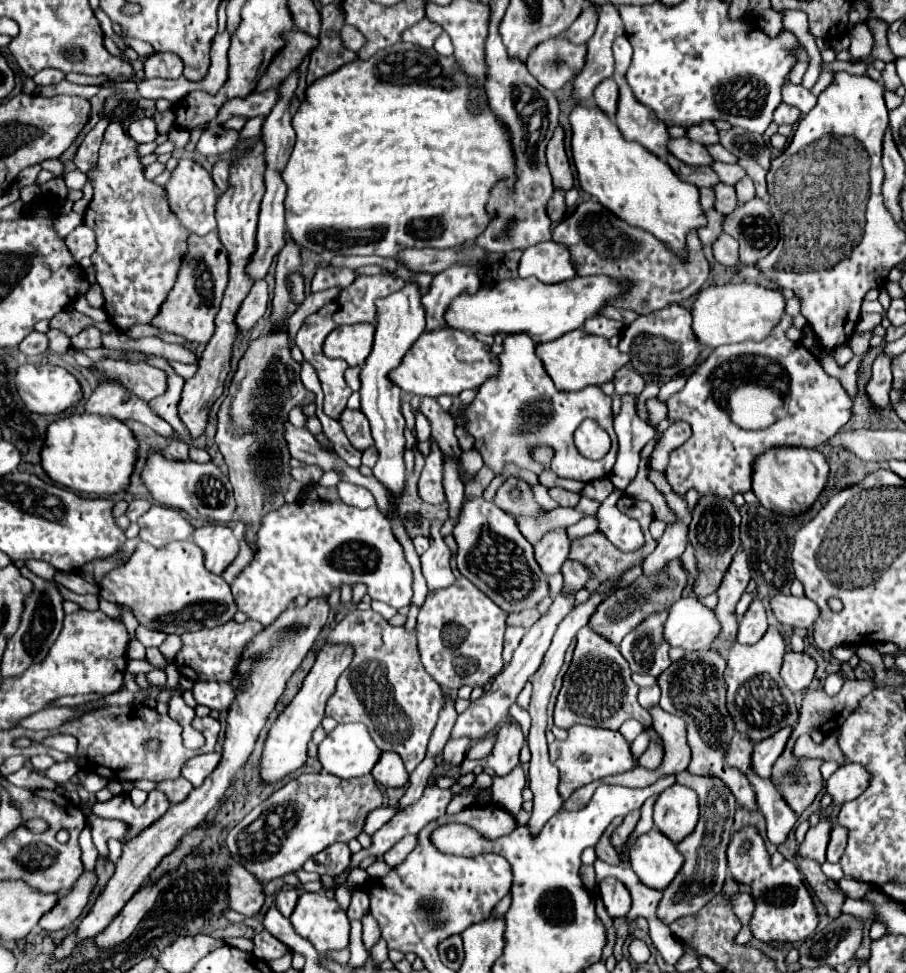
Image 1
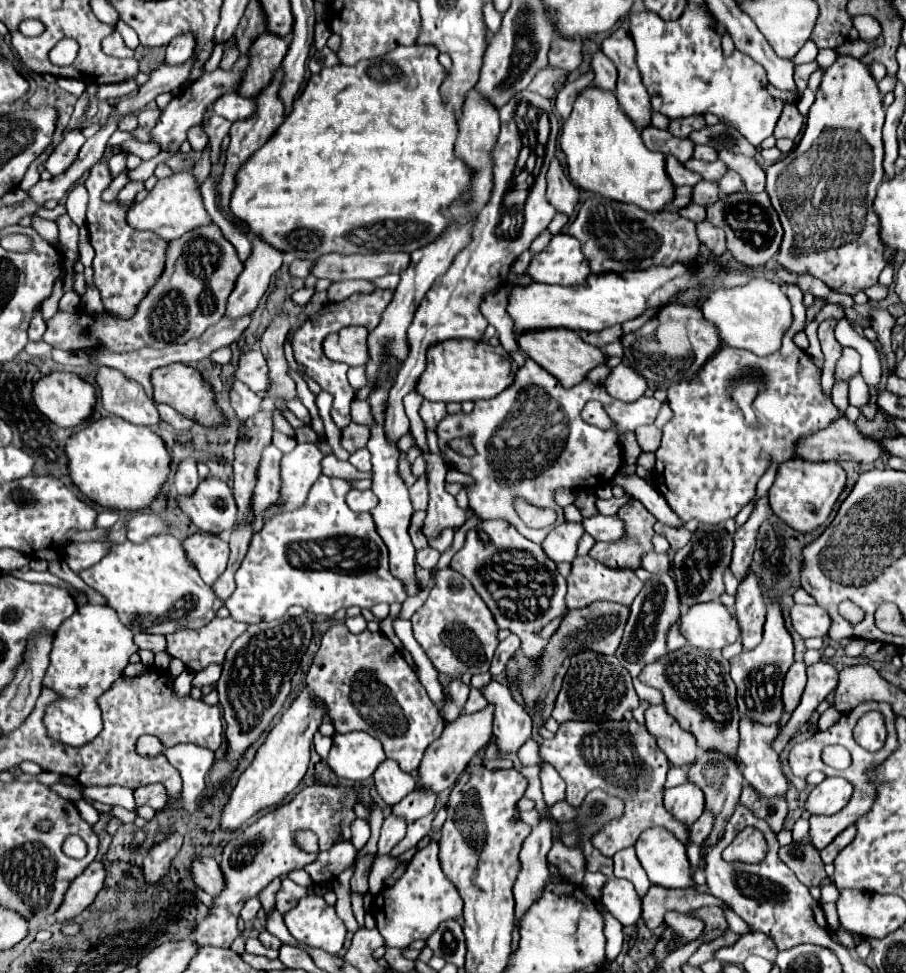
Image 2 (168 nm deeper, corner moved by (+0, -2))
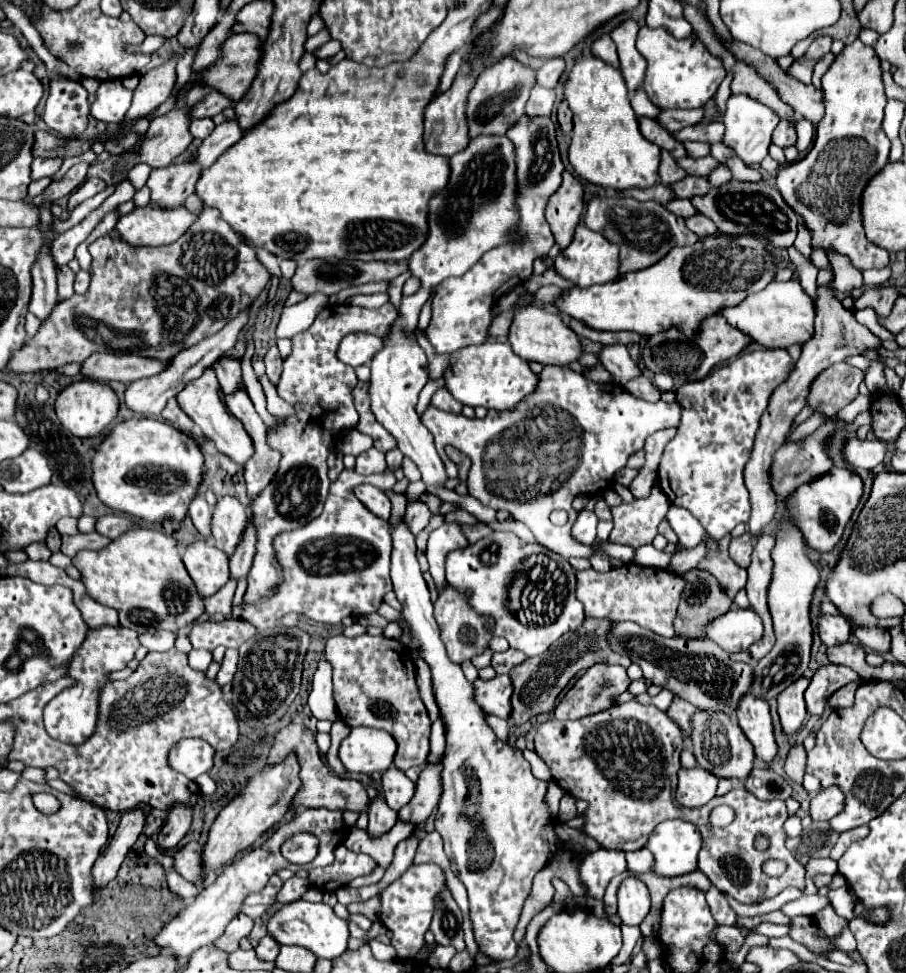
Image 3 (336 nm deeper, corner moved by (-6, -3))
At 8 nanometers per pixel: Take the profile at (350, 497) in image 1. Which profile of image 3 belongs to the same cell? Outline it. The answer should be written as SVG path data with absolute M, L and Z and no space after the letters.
M359 485L355 489L355 495L373 515L377 515L381 519L391 517L391 501L387 499L387 495L381 489L377 489L373 485Z

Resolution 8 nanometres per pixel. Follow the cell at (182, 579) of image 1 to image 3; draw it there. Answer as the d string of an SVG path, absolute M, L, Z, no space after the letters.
M145 527L127 531L127 535L121 535L119 539L111 541L107 547L99 551L79 551L73 557L73 565L81 571L87 593L95 601L115 609L119 613L119 623L137 633L151 633L163 629L177 633L183 627L191 627L205 613L203 605L205 599L199 595L193 579L189 579L189 573L177 549L177 539L165 535L163 531L145 529Z

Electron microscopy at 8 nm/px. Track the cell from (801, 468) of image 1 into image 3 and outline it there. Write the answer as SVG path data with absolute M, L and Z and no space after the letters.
M833 467L825 475L813 479L811 483L797 487L791 493L791 497L787 497L787 509L791 511L791 517L801 529L805 541L813 549L825 553L825 551L831 551L841 539L843 527L849 521L853 509L859 505L861 495L863 495L861 477L849 467Z

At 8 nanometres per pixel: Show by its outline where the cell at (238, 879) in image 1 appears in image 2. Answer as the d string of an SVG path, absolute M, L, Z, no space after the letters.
M195 858L191 862L191 878L193 882L205 890L207 894L217 894L223 884L221 884L221 868L215 858Z

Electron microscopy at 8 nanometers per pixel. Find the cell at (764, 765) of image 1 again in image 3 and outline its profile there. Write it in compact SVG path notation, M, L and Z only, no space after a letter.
M823 665L815 671L807 691L805 691L805 703L807 703L807 711L809 715L821 715L823 709L825 709L825 703L827 699L837 691L841 689L843 685L851 683L851 681L857 681L859 675L849 669L849 667L843 667L843 665Z

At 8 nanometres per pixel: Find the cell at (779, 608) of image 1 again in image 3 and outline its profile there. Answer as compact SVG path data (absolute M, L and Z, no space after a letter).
M821 615L817 619L817 635L827 647L841 645L849 639L851 627L841 615Z

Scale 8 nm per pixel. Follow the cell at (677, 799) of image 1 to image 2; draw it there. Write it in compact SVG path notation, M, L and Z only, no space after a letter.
M685 782L681 786L665 790L665 808L687 826L691 826L701 816L703 806L705 796L693 782Z

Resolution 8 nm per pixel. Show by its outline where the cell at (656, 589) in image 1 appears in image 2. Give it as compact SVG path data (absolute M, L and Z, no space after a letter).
M597 602L597 604L591 604L581 610L569 610L569 614L563 618L561 626L557 628L557 632L549 638L543 654L535 662L531 662L527 656L513 656L505 668L505 674L507 674L507 680L517 678L517 682L519 682L517 686L523 696L525 708L533 710L533 706L537 706L537 702L541 702L545 698L549 686L553 684L557 670L563 666L565 656L571 658L573 654L579 654L581 650L613 654L621 642L627 618L629 618L629 608L623 604L615 604L615 602Z

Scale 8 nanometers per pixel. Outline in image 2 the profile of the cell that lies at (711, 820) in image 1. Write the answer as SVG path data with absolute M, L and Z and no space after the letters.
M701 750L697 760L689 766L689 782L695 782L705 792L707 808L711 808L715 812L715 818L717 818L715 830L705 840L705 844L711 846L713 842L717 842L721 838L723 824L733 814L733 808L739 802L739 794L741 794L741 786L743 786L743 774L739 770L739 762L733 762L733 758L729 758L727 754L717 754L717 750Z

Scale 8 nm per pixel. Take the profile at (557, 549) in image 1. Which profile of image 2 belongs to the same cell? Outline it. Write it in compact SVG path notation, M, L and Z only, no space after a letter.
M563 522L561 526L553 528L545 542L541 544L547 556L553 562L573 562L577 554L577 544L585 534L583 524L579 522Z

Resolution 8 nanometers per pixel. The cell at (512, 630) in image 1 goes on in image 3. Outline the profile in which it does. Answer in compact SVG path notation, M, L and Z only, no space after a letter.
M507 649L507 651L503 651L503 653L493 653L491 667L493 667L499 675L503 675L503 673L509 673L509 669L511 669L511 667L515 667L515 665L523 663L523 659L525 659L523 651Z

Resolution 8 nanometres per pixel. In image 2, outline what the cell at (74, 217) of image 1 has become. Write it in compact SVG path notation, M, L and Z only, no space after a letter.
M33 214L31 218L33 218L33 228L35 228L47 242L55 244L57 238L59 238L59 234L57 234L57 224L55 224L53 220L41 220L37 214Z

